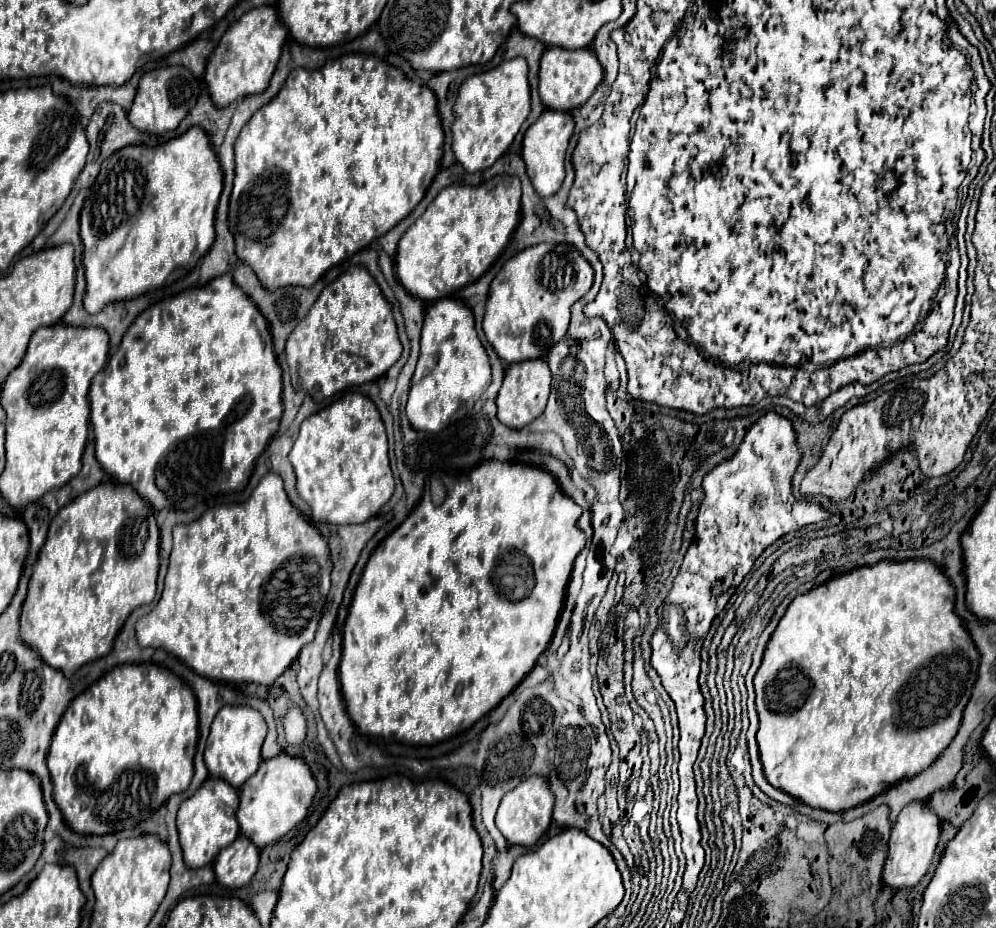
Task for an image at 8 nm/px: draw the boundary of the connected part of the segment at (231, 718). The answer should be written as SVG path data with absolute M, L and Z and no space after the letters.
M223 706L213 720L211 734L207 738L205 764L209 768L209 776L223 778L229 786L239 790L263 762L261 746L265 734L267 734L267 724L263 722L263 716L257 710L251 710L247 706Z

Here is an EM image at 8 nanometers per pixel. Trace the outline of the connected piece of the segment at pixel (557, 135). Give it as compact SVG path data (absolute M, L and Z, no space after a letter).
M545 110L525 132L523 138L523 160L527 164L527 174L535 186L535 192L539 196L551 196L561 188L561 182L565 178L565 152L569 138L573 134L573 116L569 112L555 112L555 110Z

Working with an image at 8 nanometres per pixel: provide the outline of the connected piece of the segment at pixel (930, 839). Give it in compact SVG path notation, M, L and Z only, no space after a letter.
M913 802L911 806L907 806L907 810L899 814L897 824L891 830L889 852L887 852L887 860L883 866L883 882L891 886L893 890L911 888L919 884L919 880L925 876L933 860L939 832L941 832L941 820L925 806L925 802Z

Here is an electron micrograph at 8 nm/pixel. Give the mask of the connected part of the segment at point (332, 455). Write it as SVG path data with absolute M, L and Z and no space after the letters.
M365 396L339 400L323 412L309 416L289 452L289 462L297 476L297 494L309 504L311 518L327 524L359 524L373 518L379 508L393 496L393 474L387 456L387 434L379 412Z

